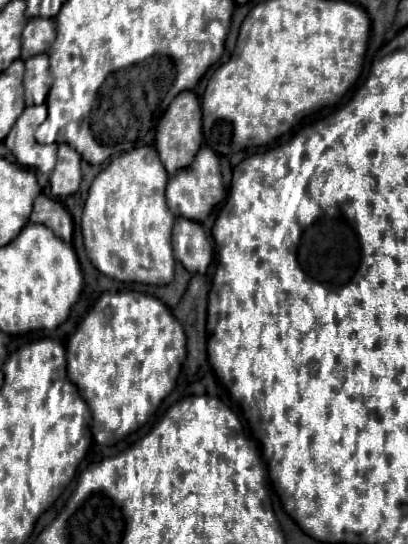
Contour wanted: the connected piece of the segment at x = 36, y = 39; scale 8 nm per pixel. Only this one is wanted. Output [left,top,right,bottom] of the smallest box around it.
[21,18,55,60]

